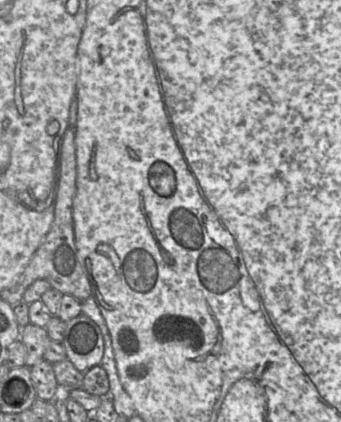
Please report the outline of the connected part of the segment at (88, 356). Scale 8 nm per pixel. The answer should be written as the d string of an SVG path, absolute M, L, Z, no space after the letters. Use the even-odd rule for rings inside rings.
M86 315L66 322L64 339L61 342L67 359L84 374L100 365L104 354L104 339L97 324Z

